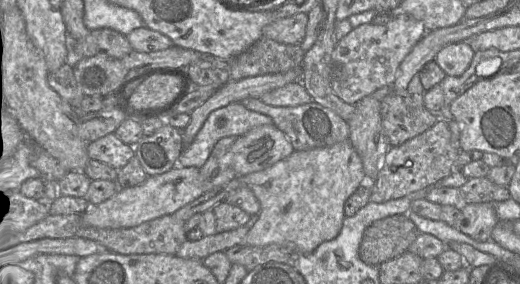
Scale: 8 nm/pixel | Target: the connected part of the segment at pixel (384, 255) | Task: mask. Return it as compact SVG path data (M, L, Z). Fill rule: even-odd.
M404 214L376 220L363 233L359 256L364 263L379 266L408 251L419 234L414 222Z

